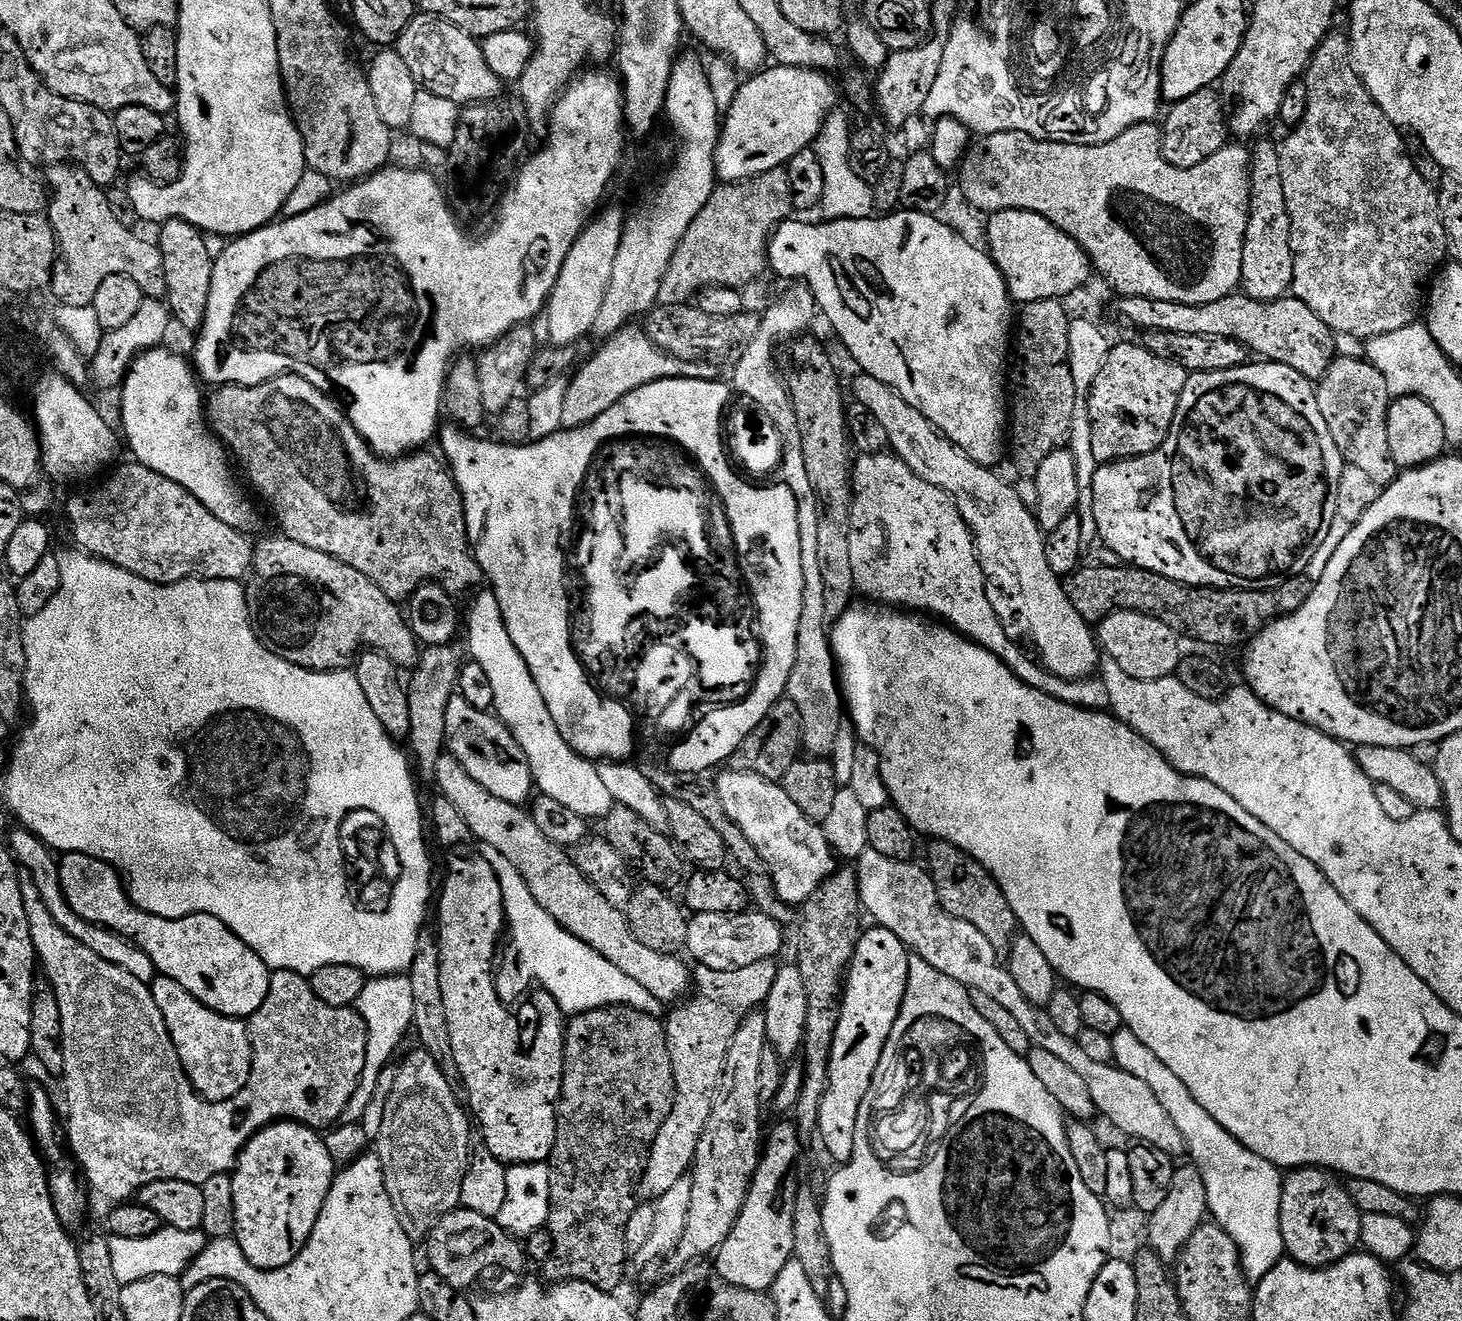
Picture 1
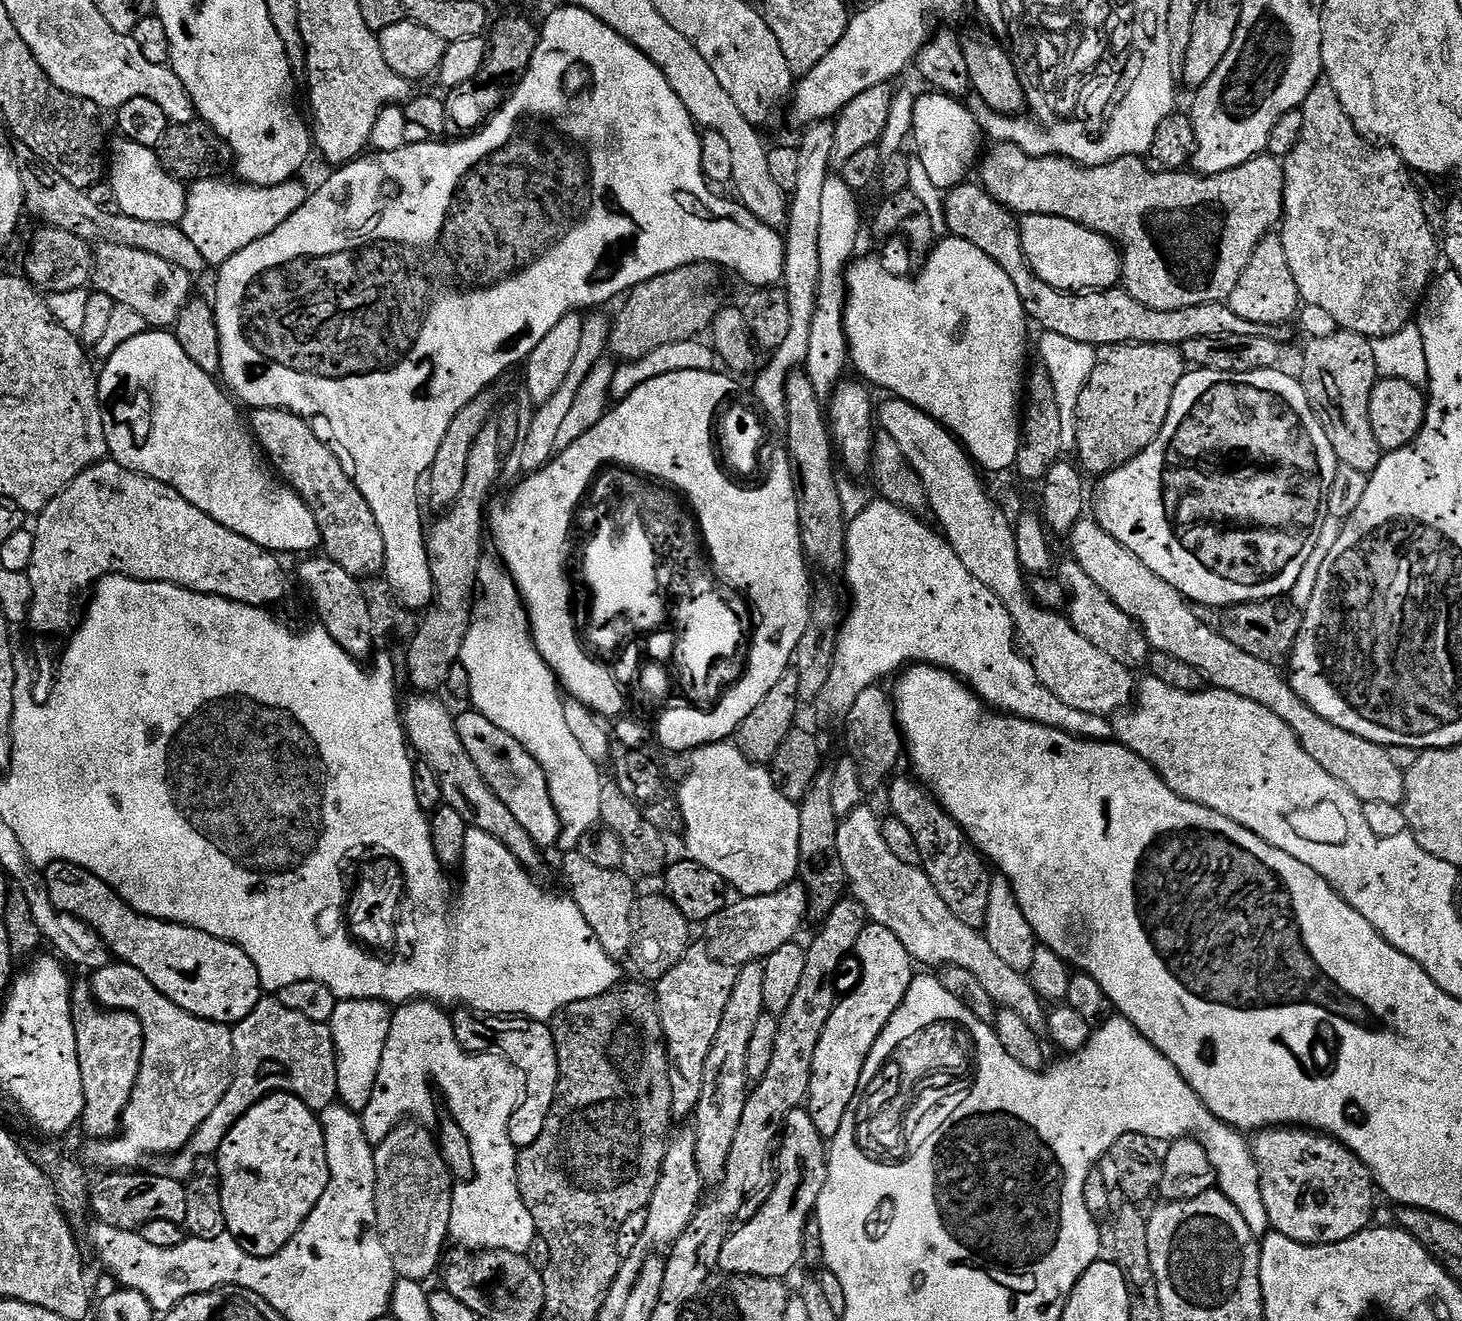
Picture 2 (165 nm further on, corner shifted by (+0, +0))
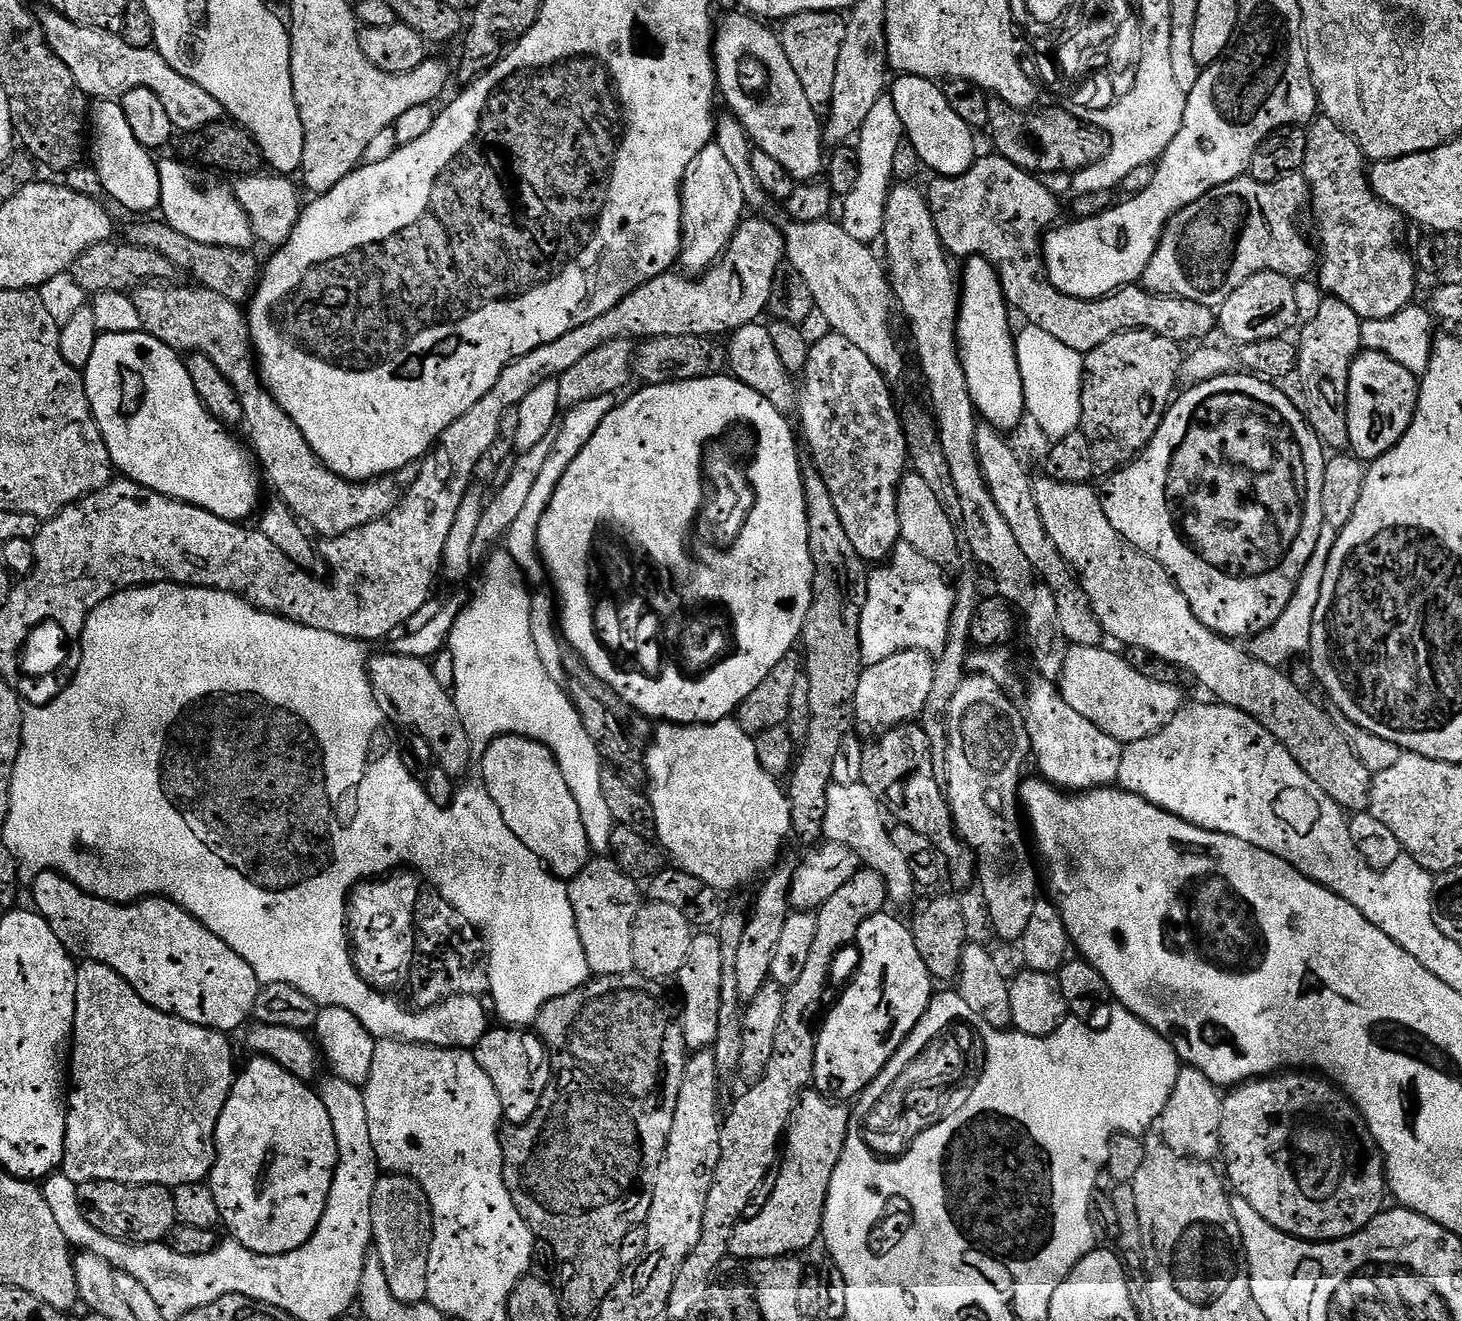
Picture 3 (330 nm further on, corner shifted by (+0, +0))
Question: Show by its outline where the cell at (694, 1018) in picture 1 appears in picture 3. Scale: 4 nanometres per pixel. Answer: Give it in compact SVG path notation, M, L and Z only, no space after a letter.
M708 930L697 931L692 937L690 954L678 977L680 996L684 999L680 1008L680 1025L685 1049L708 1050L715 1045L718 1038L718 1006L722 1006L723 965L719 935Z

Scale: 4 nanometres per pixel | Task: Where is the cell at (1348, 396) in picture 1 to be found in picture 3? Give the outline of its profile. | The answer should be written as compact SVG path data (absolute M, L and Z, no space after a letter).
M1324 298L1314 320L1305 323L1299 329L1298 351L1296 362L1298 365L1298 377L1300 376L1300 392L1304 395L1302 411L1308 418L1308 424L1318 434L1318 438L1324 443L1325 449L1340 454L1348 448L1350 442L1350 426L1348 425L1348 383L1350 382L1350 366L1355 362L1362 351L1360 342L1361 318L1346 306L1346 302Z

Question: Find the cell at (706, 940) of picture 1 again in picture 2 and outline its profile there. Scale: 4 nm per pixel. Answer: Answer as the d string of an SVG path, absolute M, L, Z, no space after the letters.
M793 882L788 884L781 892L766 894L765 896L750 896L740 898L729 903L714 918L706 921L708 940L706 947L708 953L718 958L724 964L755 964L763 962L774 950L781 946L793 943L804 924L809 919L808 891L803 884Z

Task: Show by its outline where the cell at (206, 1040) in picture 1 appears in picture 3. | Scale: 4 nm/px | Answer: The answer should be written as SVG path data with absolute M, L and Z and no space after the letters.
M85 960L77 967L76 970L76 1009L74 1010L74 1022L72 1023L72 1046L70 1049L70 1080L72 1076L72 1089L66 1092L66 1138L64 1139L64 1159L62 1161L62 1175L70 1178L70 1182L74 1182L77 1186L90 1182L91 1180L109 1180L110 1182L122 1182L123 1184L161 1184L164 1188L174 1189L183 1184L202 1184L211 1177L212 1167L216 1161L216 1127L218 1126L218 1118L222 1114L222 1110L226 1106L226 1098L232 1089L232 1081L234 1079L234 1068L232 1072L232 1044L227 1035L223 1032L215 1032L212 1028L206 1026L198 1026L194 1022L186 1022L177 1016L166 1014L162 1010L158 1010L154 1006L150 1006L135 992L126 982L126 978L122 978L122 974L118 974L114 970L110 970L110 966L106 966L102 962L94 962L93 960Z

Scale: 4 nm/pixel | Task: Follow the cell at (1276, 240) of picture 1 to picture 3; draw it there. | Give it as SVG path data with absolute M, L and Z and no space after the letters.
M1259 272L1246 278L1246 282L1242 282L1242 286L1238 286L1238 290L1234 290L1234 294L1230 294L1230 298L1226 298L1226 302L1220 305L1218 328L1236 346L1262 342L1275 336L1283 337L1292 327L1295 329L1298 324L1297 314L1294 281L1277 272Z

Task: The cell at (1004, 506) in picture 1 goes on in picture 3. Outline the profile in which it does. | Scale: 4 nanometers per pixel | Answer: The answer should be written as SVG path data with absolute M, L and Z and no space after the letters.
M1077 644L1069 647L1066 666L1062 666L1058 681L1060 697L1076 713L1082 714L1082 718L1094 722L1098 730L1106 730L1110 738L1127 746L1167 726L1174 714L1184 707L1186 697L1177 685L1154 682L1138 674L1138 670L1134 670L1121 653L1119 656L1104 647L1087 648Z

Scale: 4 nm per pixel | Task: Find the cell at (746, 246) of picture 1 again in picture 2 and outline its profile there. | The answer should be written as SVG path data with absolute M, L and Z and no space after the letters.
M707 262L687 264L658 278L650 278L632 289L623 297L624 305L616 320L614 316L611 321L608 352L617 361L627 362L650 354L650 350L658 350L658 346L695 340L707 333L712 327L712 319L722 306L722 300L712 293L712 287L716 284L716 272L717 269Z

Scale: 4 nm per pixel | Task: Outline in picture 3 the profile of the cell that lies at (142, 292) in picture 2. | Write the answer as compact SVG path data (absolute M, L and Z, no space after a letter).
M145 284L131 293L138 318L142 318L143 331L178 353L200 352L210 358L222 374L226 374L240 397L246 429L252 439L251 451L266 480L268 475L269 482L276 487L275 495L284 501L297 520L307 525L317 537L331 538L388 516L402 495L401 489L396 489L395 479L377 478L360 483L343 480L334 474L316 457L314 450L310 450L310 442L306 442L302 430L294 426L290 414L286 414L286 410L282 410L282 406L278 406L276 399L266 391L254 363L248 318L241 305L222 298L222 294L214 294L208 288L172 287L176 286Z

